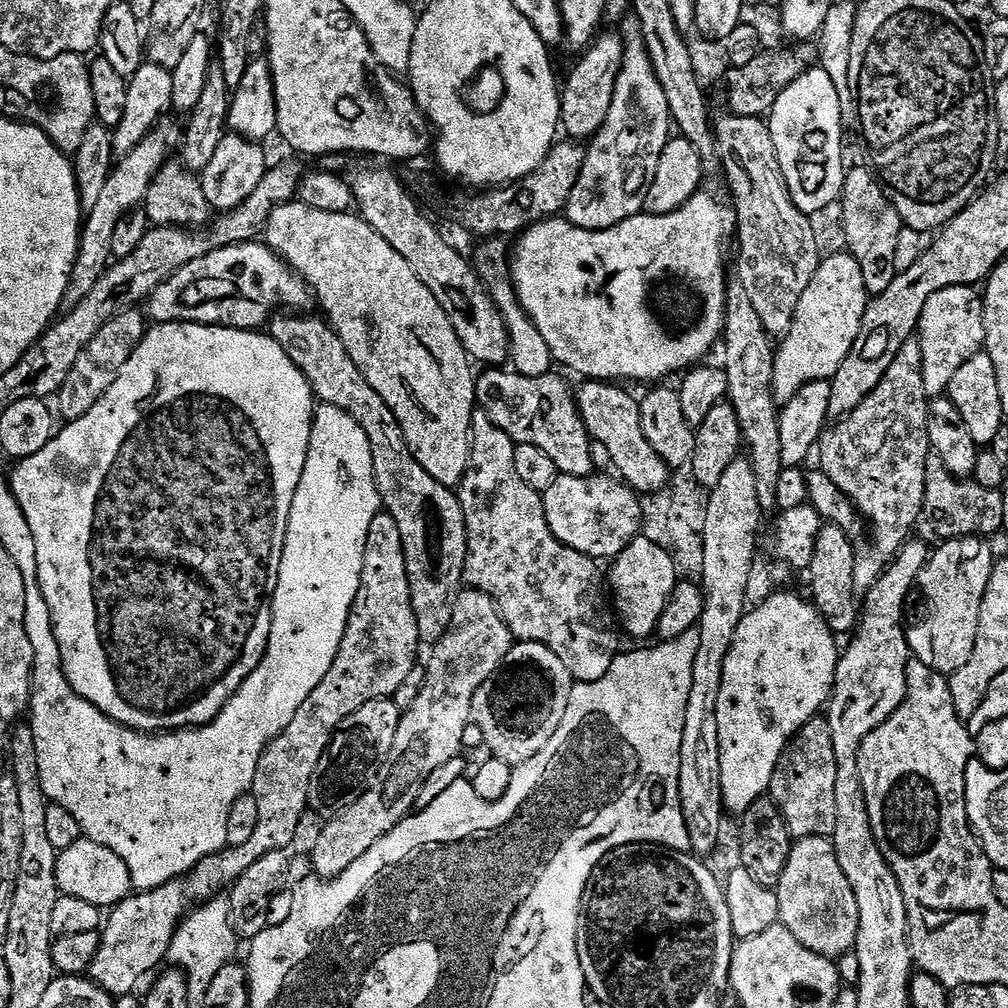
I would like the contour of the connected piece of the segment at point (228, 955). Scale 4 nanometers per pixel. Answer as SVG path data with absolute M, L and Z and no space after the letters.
M228 898L209 900L193 907L180 922L168 951L167 963L181 969L188 977L188 991L203 997L211 988L218 970L233 963L238 937L232 925L232 901Z

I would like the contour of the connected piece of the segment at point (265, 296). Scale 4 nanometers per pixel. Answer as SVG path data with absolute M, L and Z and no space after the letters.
M245 242L214 248L202 258L182 266L182 270L154 289L146 301L146 312L151 319L153 316L156 324L191 322L260 330L269 323L272 308L279 304L288 308L284 310L304 310L313 300L308 283L297 276L267 243Z

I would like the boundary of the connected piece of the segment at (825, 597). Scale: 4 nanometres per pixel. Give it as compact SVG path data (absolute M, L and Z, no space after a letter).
M825 523L820 530L820 537L814 546L814 558L806 569L807 575L812 575L811 603L815 604L820 617L828 622L828 628L833 634L851 633L857 627L862 615L858 603L858 593L854 586L854 562L857 549L854 542L838 526Z

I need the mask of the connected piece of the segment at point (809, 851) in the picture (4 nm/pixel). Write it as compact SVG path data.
M799 837L793 843L774 891L778 898L779 921L804 948L831 960L855 949L860 917L858 902L838 863L836 845L829 837Z

